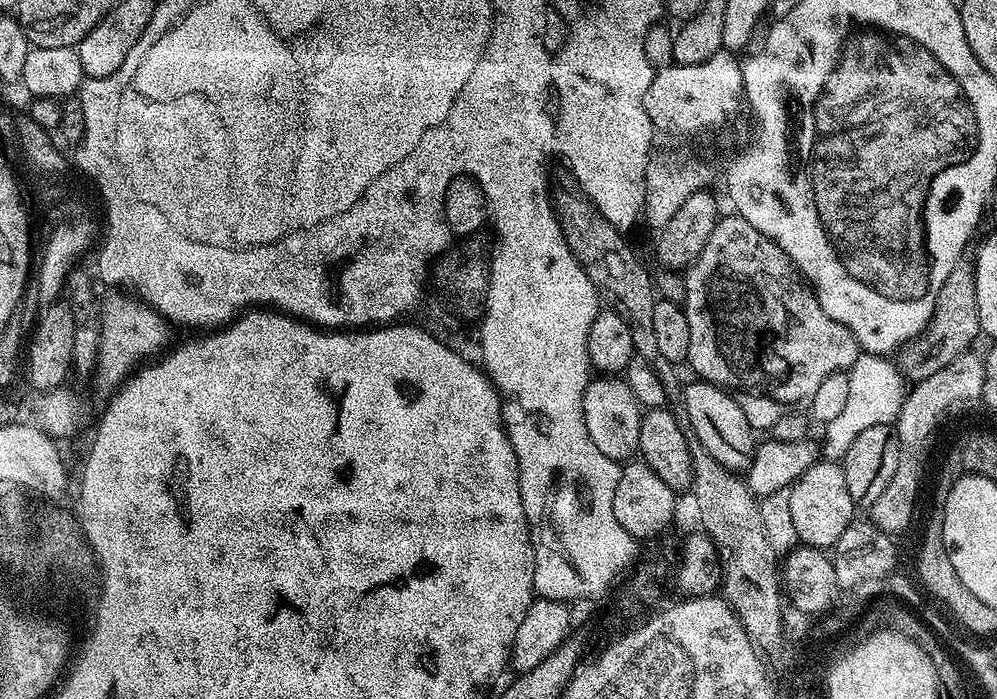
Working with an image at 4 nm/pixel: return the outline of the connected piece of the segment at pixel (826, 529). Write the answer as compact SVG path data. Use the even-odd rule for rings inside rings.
M830 462L834 464L816 463L809 463L807 470L796 479L795 484L787 493L787 496L789 496L788 500L786 500L786 506L793 518L799 543L809 548L828 550L836 545L838 538L842 538L842 534L848 529L849 524L853 523L852 511L857 511L858 505L850 498L850 490L846 490L846 474L840 464L836 462Z

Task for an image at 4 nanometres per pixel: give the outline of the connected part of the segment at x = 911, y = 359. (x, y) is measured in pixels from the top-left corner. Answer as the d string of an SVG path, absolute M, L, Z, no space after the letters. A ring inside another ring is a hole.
M977 276L972 277L972 300L966 302L948 302L948 308L942 308L942 302L936 302L932 320L915 340L909 341L899 349L897 365L905 379L917 382L932 376L934 372L950 364L957 357L967 353L974 340L981 335L978 318Z

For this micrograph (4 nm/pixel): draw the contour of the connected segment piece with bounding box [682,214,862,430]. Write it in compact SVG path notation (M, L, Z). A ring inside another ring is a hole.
M739 214L728 216L725 220L724 217L717 219L706 246L702 246L702 254L698 254L694 264L688 265L682 279L686 286L686 298L682 307L686 314L686 322L690 322L690 350L686 361L687 367L692 367L700 375L697 377L701 381L712 384L716 388L722 388L732 396L734 402L738 402L742 414L746 414L746 422L750 422L753 430L761 430L760 428L771 430L774 422L778 422L778 418L782 418L782 414L811 405L818 386L822 386L822 381L830 378L830 374L835 372L848 372L854 366L855 359L862 353L861 346L854 338L854 334L850 334L850 330L846 326L842 326L842 322L834 322L834 318L830 318L830 314L826 314L826 310L822 310L815 291L797 272L796 265L781 250L780 245L775 244L769 236L762 234L754 226L750 226L750 222L746 222Z

